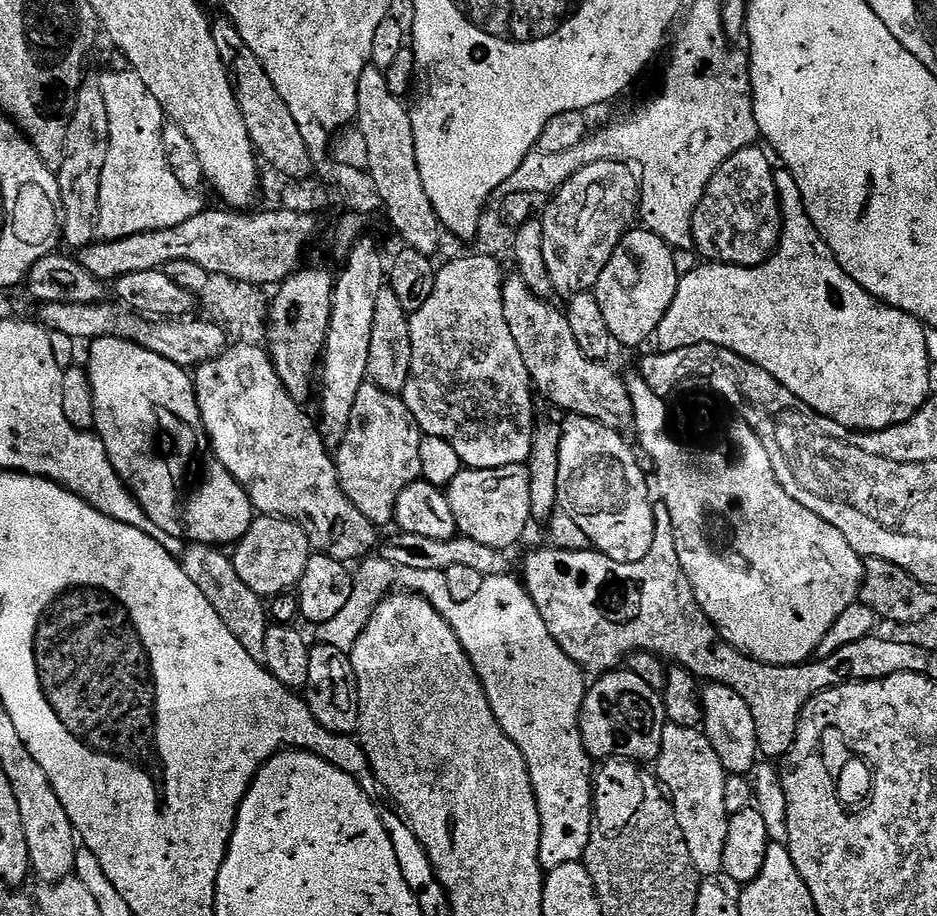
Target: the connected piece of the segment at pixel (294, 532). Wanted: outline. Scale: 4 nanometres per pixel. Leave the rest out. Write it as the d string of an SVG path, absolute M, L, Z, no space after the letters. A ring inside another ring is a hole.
M260 514L253 519L250 530L236 541L230 555L234 570L238 570L238 578L242 578L254 594L269 598L280 596L287 588L289 591L299 584L310 555L310 545L304 531L293 520Z

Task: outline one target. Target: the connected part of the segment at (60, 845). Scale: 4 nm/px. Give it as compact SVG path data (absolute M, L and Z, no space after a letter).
M12 770L8 773L14 798L18 798L18 810L22 814L22 830L26 830L28 862L38 879L64 880L73 875L76 867L76 829L72 827L66 810L62 810L62 802L58 802L58 794L54 794L54 786L50 786L50 777L39 770L31 771Z

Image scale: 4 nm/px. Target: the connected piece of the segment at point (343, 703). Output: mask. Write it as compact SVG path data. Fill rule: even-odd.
M313 643L308 649L310 654L310 674L306 674L306 686L302 689L304 701L310 706L310 714L326 730L340 736L350 736L360 731L360 699L356 675L351 655L333 646Z

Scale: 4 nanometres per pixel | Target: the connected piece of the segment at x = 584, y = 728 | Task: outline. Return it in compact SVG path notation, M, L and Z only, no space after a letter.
M613 670L603 673L596 685L589 687L584 693L584 705L580 708L580 733L588 755L603 762L613 758L617 760L635 760L641 765L651 765L658 758L662 730L666 723L664 701L661 693L656 692L636 672L620 672Z

